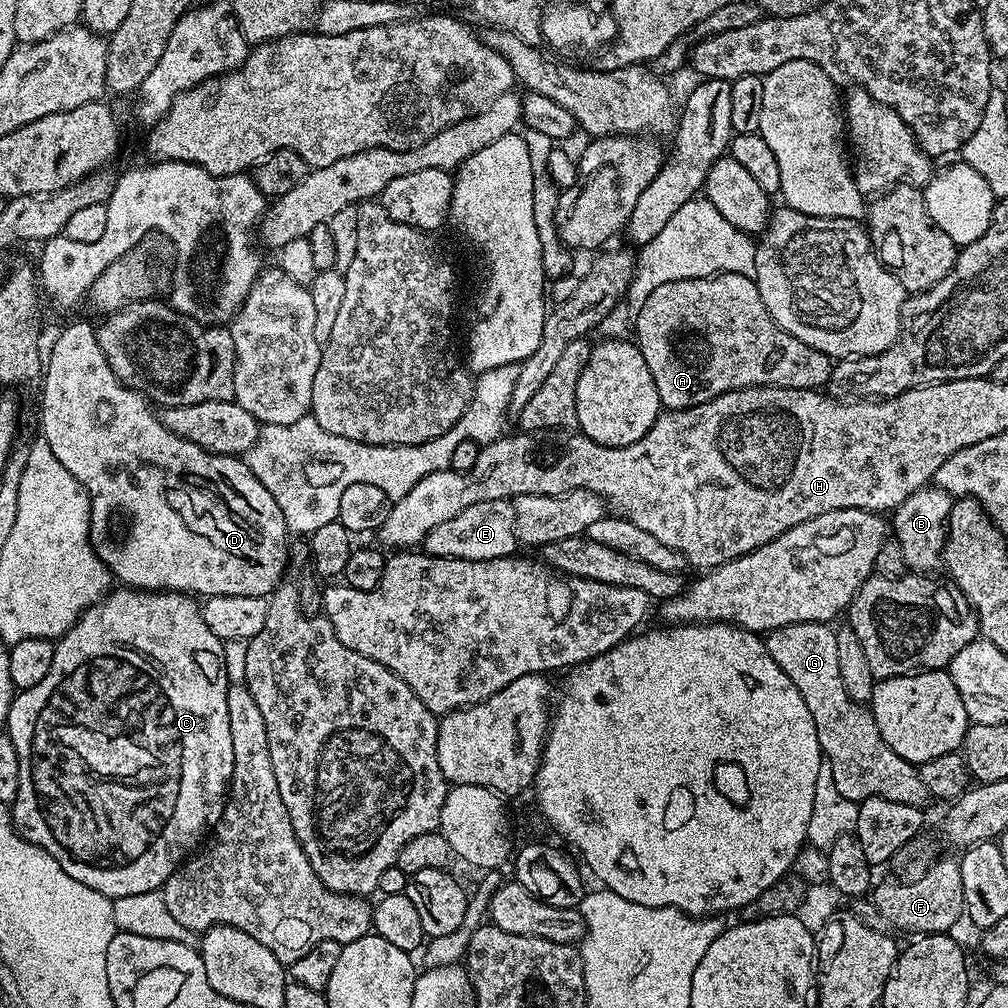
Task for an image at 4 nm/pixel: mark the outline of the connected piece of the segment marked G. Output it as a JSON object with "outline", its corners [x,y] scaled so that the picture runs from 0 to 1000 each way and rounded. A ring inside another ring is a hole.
{"outline":[[[785,619],[761,628],[760,638],[764,653],[792,681],[796,696],[808,712],[808,724],[812,724],[812,736],[816,753],[827,768],[827,780],[835,792],[847,795],[859,792],[879,792],[896,798],[916,799],[919,787],[910,759],[887,748],[875,732],[864,705],[856,697],[849,697],[839,688],[831,666],[831,637],[829,628],[821,619]]]}

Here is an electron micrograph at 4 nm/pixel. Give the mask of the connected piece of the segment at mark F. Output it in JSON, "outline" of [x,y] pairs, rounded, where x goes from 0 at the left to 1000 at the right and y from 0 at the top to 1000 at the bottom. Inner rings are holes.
{"outline":[[[930,851],[913,867],[910,873],[901,873],[898,877],[893,873],[877,873],[874,877],[872,874],[863,885],[867,899],[871,899],[871,907],[875,907],[886,922],[894,921],[904,927],[943,926],[944,920],[951,915],[952,909],[954,913],[958,905],[951,852]]]}

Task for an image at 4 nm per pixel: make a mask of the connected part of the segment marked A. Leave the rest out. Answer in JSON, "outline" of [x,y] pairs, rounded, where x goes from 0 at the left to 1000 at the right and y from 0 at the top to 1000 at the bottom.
{"outline":[[[714,270],[709,274],[685,276],[679,279],[662,280],[654,284],[641,296],[641,302],[635,311],[629,315],[629,337],[635,342],[637,355],[641,355],[641,363],[645,363],[645,371],[649,371],[649,383],[653,383],[653,395],[660,406],[688,405],[696,399],[704,399],[721,389],[727,389],[733,385],[753,385],[761,383],[764,385],[804,385],[813,387],[821,380],[825,373],[826,358],[819,351],[808,347],[808,343],[800,343],[800,339],[792,339],[780,327],[776,327],[768,319],[768,315],[760,308],[756,300],[756,292],[752,292],[752,284],[749,277],[730,271]]]}

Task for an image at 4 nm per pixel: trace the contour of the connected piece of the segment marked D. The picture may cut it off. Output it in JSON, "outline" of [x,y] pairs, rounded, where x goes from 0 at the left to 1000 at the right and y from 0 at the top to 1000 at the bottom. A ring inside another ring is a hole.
{"outline":[[[75,317],[72,321],[67,321],[56,333],[56,338],[52,341],[52,346],[47,346],[46,349],[46,364],[42,369],[42,382],[44,386],[40,389],[40,425],[42,428],[42,435],[50,442],[50,446],[54,446],[54,454],[58,454],[58,458],[62,458],[62,462],[65,462],[65,466],[69,466],[69,470],[73,470],[73,474],[77,474],[77,478],[81,478],[81,482],[85,486],[85,490],[89,494],[89,530],[88,536],[93,538],[95,551],[98,552],[99,557],[106,562],[108,567],[120,580],[129,583],[138,583],[141,587],[186,587],[193,589],[198,593],[205,593],[208,591],[269,591],[273,583],[278,582],[282,571],[282,543],[286,540],[288,529],[282,515],[280,514],[280,506],[276,506],[276,498],[272,498],[272,490],[268,490],[268,486],[264,486],[264,482],[260,482],[260,478],[256,478],[256,474],[252,474],[252,470],[246,464],[245,459],[237,452],[218,452],[214,448],[203,448],[200,442],[192,442],[192,438],[185,438],[185,435],[177,435],[177,431],[173,431],[165,425],[159,418],[158,412],[153,408],[152,402],[149,400],[146,393],[142,393],[140,389],[134,389],[132,385],[127,385],[118,375],[113,371],[113,367],[109,367],[109,363],[105,359],[105,351],[101,351],[99,341],[95,338],[95,325],[92,322],[87,322],[83,317]]]}

